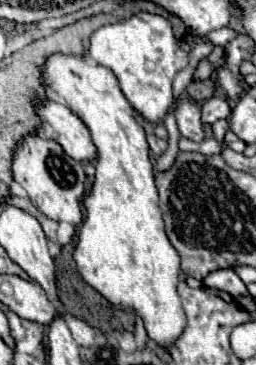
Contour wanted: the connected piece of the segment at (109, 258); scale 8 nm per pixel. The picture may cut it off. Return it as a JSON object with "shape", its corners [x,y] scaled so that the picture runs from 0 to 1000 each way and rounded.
{"shape":[[[203,148],[156,197],[188,258],[227,263],[305,312],[383,411],[367,504],[328,542],[336,597],[289,685],[305,745],[406,816],[453,838],[516,844],[563,877],[578,921],[656,953],[727,893],[688,800],[703,707],[633,630],[563,351],[531,334],[523,296],[477,258],[461,214],[430,186],[352,175],[328,153]]]}

